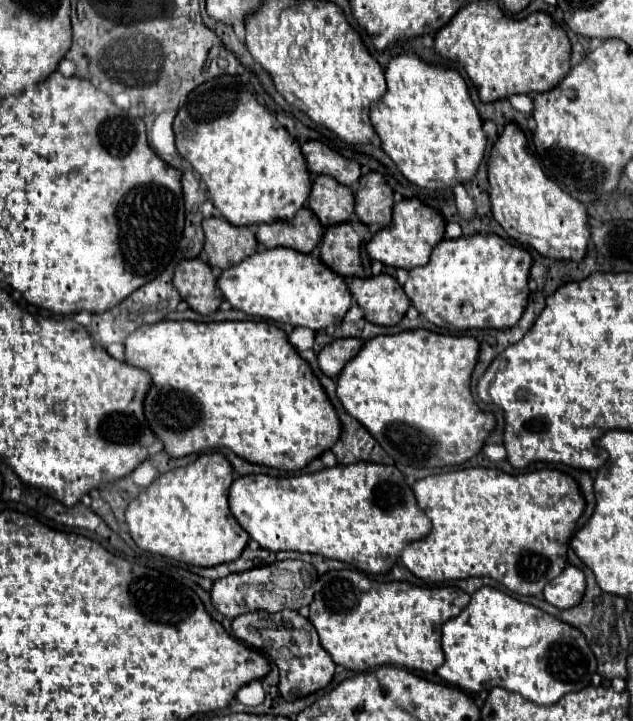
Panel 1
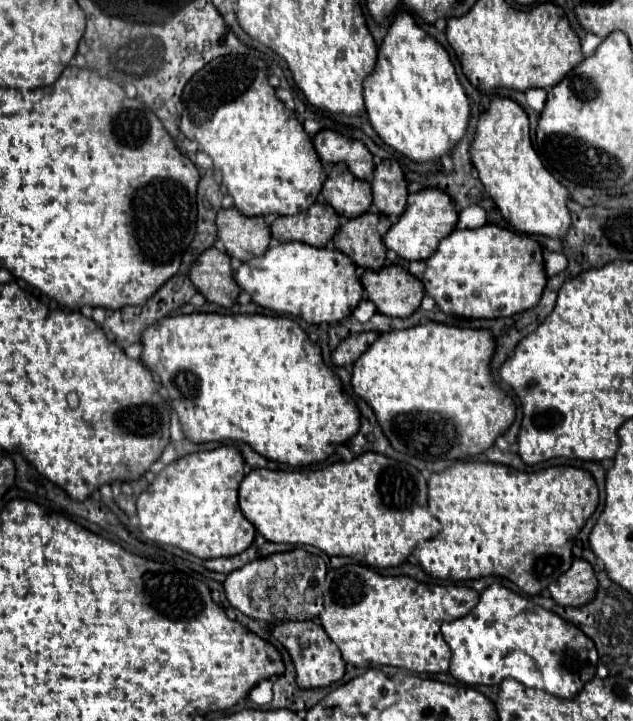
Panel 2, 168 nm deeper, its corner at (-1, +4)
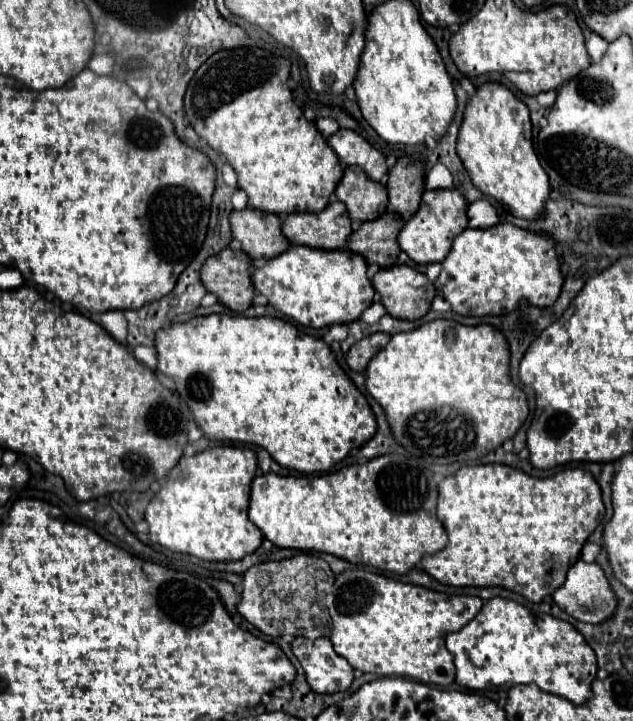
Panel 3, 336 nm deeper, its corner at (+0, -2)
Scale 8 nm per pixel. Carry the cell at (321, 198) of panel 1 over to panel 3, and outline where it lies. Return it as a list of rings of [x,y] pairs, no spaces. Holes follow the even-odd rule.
[[[349,166],[335,196],[347,206],[353,220],[375,220],[387,212],[389,196],[381,182],[373,182],[361,166]]]

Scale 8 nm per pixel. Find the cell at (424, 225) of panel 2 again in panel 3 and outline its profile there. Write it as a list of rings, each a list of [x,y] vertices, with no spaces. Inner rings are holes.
[[[457,188],[449,190],[427,190],[423,194],[419,212],[403,226],[399,234],[399,246],[403,252],[409,254],[409,258],[417,264],[431,264],[431,262],[443,262],[445,256],[451,250],[453,240],[467,228],[467,208],[469,202]]]

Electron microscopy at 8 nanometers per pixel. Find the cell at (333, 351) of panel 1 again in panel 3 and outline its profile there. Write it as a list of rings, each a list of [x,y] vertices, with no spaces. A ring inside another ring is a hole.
[[[371,334],[363,340],[359,340],[357,344],[351,346],[349,354],[347,354],[347,364],[351,370],[355,372],[363,372],[369,364],[369,360],[387,346],[387,342],[391,340],[391,334]]]

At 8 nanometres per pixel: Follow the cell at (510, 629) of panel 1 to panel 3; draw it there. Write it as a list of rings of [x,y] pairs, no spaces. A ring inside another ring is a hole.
[[[491,598],[489,602],[485,602],[473,622],[463,626],[459,632],[447,634],[447,648],[453,654],[457,668],[455,682],[471,690],[495,690],[505,684],[509,686],[535,682],[541,690],[563,696],[573,704],[585,704],[593,696],[591,682],[597,674],[597,660],[593,648],[583,642],[583,636],[569,622],[553,618],[549,614],[533,614],[513,600]]]

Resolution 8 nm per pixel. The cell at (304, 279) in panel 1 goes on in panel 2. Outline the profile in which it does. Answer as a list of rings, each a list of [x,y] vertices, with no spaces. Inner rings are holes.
[[[282,242],[278,246],[268,248],[268,252],[264,256],[242,262],[242,266],[234,272],[234,280],[240,286],[240,290],[250,294],[250,298],[258,306],[270,308],[274,312],[300,316],[308,324],[332,324],[332,322],[338,322],[338,320],[350,316],[364,294],[360,278],[356,276],[356,266],[346,254],[342,254],[338,250],[306,246],[304,242]]]

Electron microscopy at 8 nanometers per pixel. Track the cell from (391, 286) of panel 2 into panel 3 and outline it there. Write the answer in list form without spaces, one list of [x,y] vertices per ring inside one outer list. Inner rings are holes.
[[[411,266],[381,268],[373,276],[373,286],[381,294],[381,302],[393,318],[423,318],[437,294],[427,276]]]

